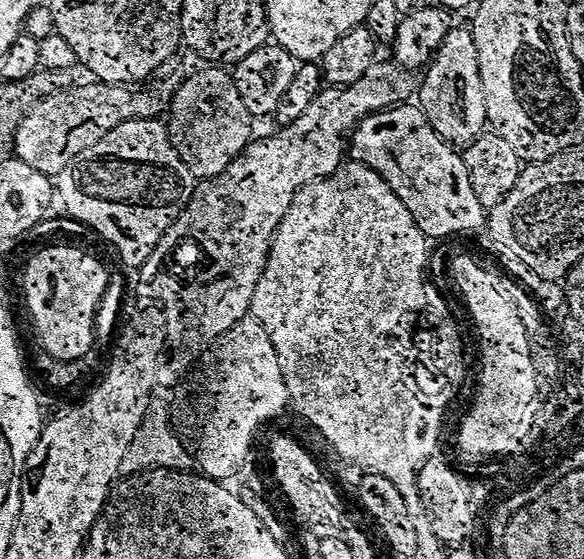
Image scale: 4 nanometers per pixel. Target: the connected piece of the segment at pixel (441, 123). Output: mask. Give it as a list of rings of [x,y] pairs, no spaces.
[[[454,27],[439,49],[427,70],[426,81],[418,89],[418,101],[424,115],[433,129],[448,143],[455,147],[465,147],[480,139],[488,127],[488,110],[486,109],[484,86],[482,85],[481,63],[478,61],[477,42],[469,28]]]

